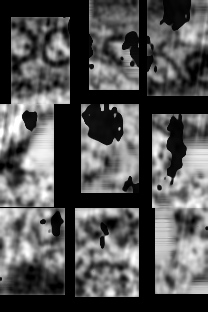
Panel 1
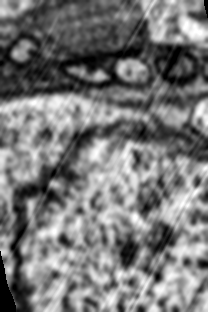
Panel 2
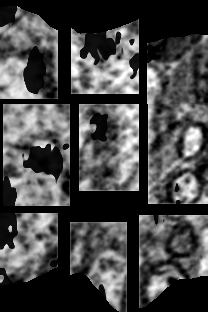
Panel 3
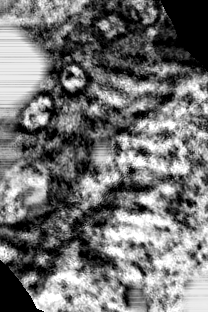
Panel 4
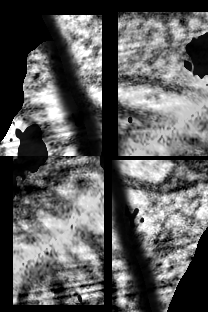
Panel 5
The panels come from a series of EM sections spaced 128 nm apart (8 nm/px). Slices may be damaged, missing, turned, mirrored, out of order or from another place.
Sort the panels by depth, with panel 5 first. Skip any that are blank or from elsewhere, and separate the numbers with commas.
5, 4, 3, 2, 1

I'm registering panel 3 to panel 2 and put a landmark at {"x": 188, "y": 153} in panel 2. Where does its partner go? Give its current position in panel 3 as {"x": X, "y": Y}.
{"x": 82, "y": 255}

